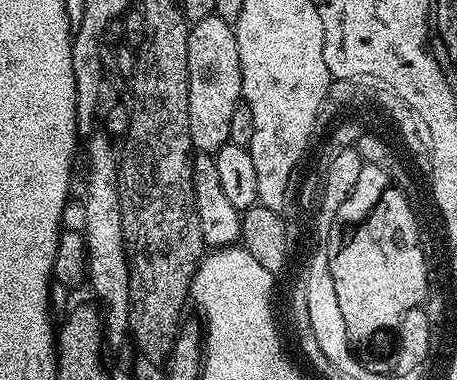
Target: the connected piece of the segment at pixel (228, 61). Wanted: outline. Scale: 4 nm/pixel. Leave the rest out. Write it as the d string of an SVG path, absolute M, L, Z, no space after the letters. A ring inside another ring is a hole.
M209 16L190 24L188 34L188 130L191 145L198 152L219 152L230 143L228 130L232 110L242 100L240 50L236 46L234 25L219 16Z

